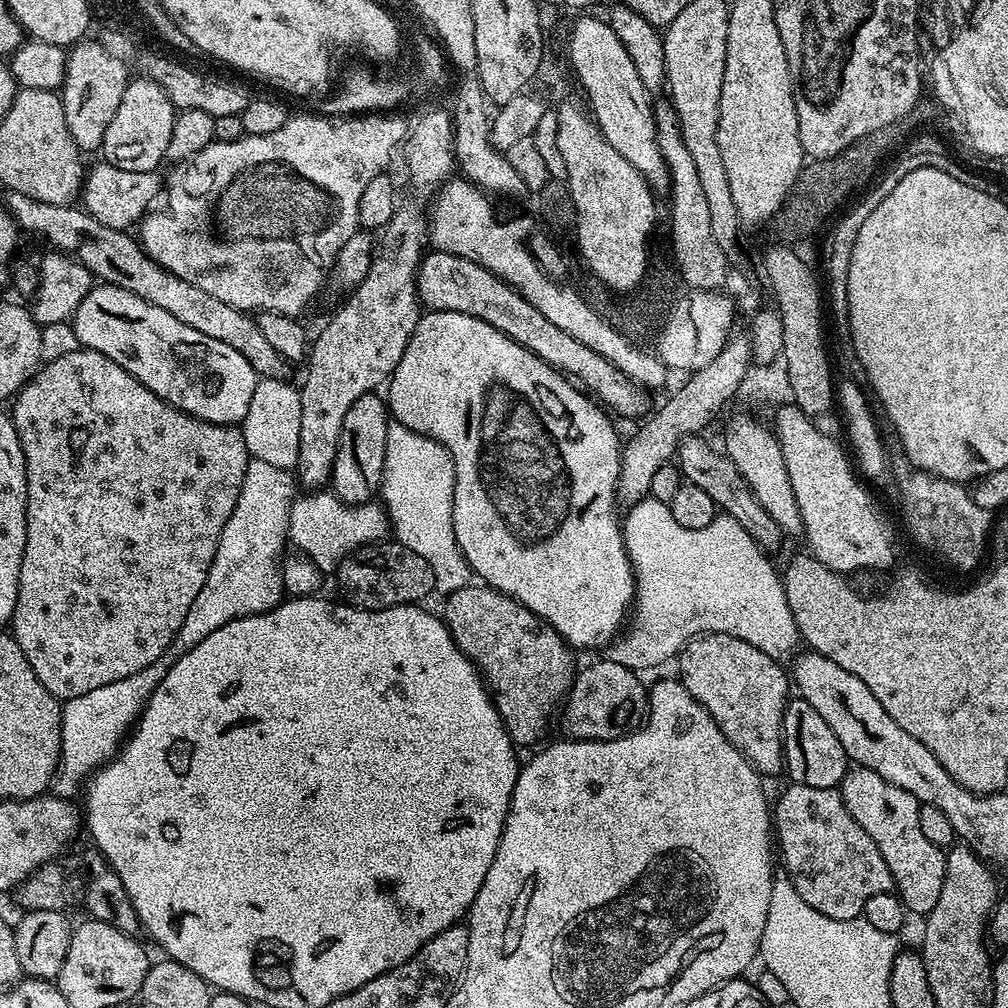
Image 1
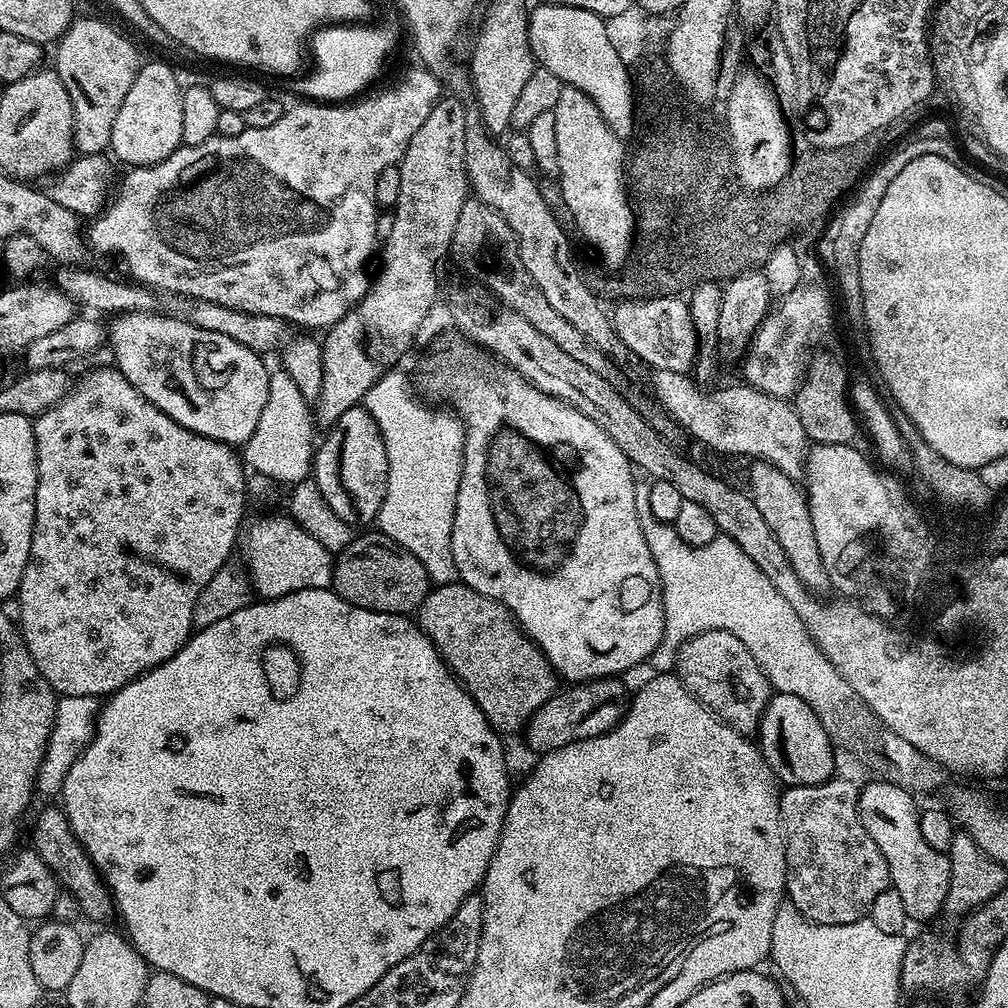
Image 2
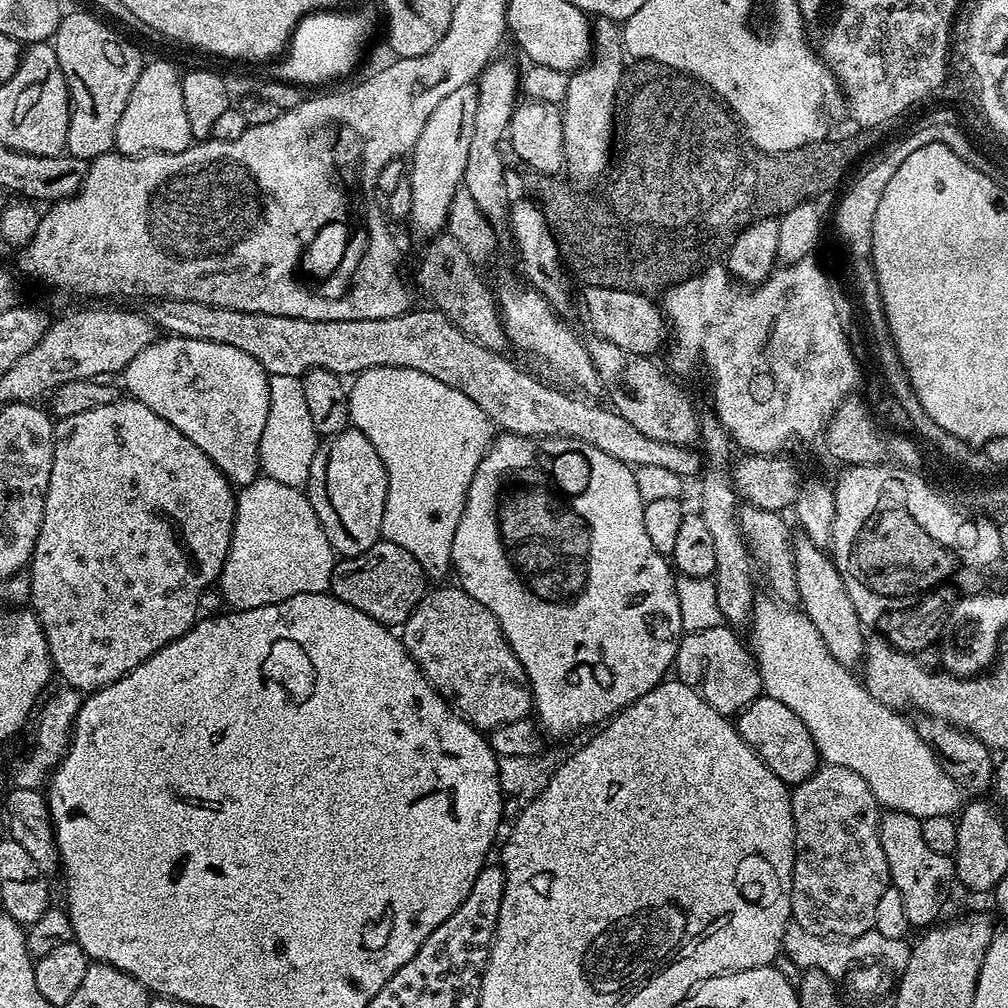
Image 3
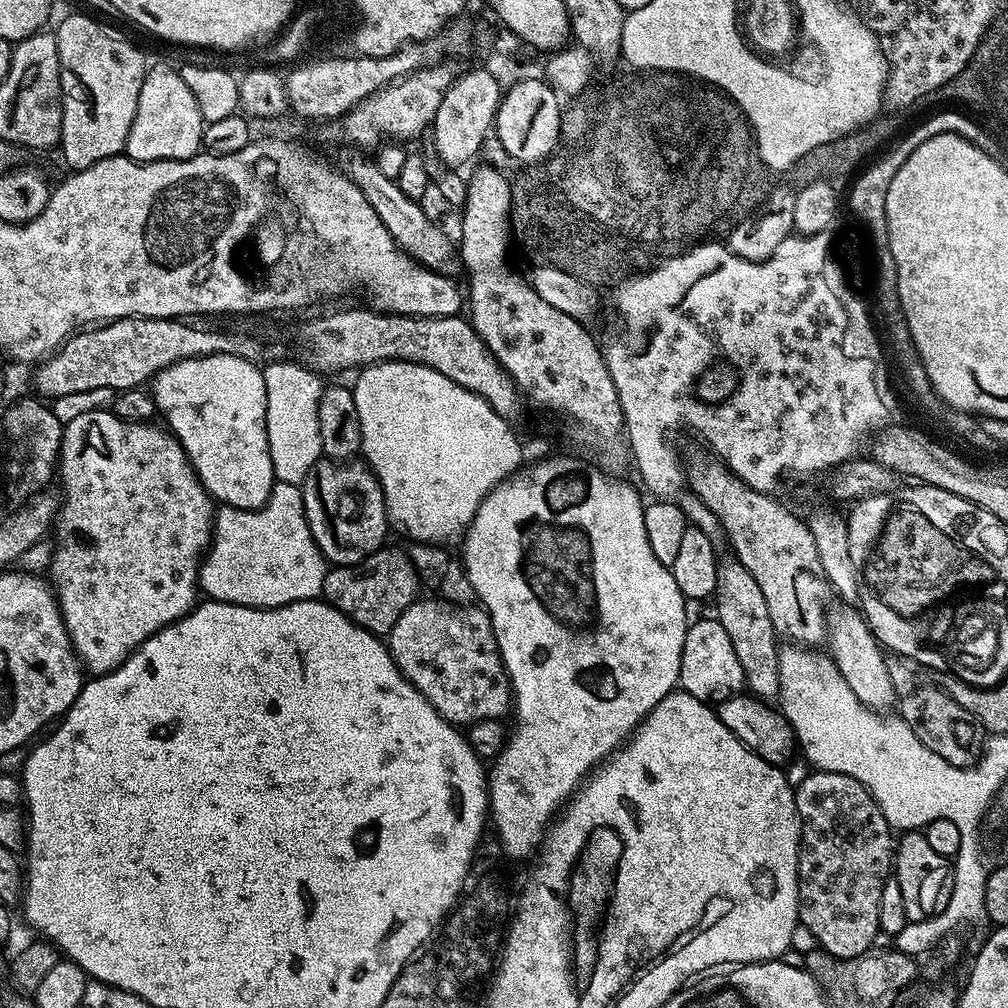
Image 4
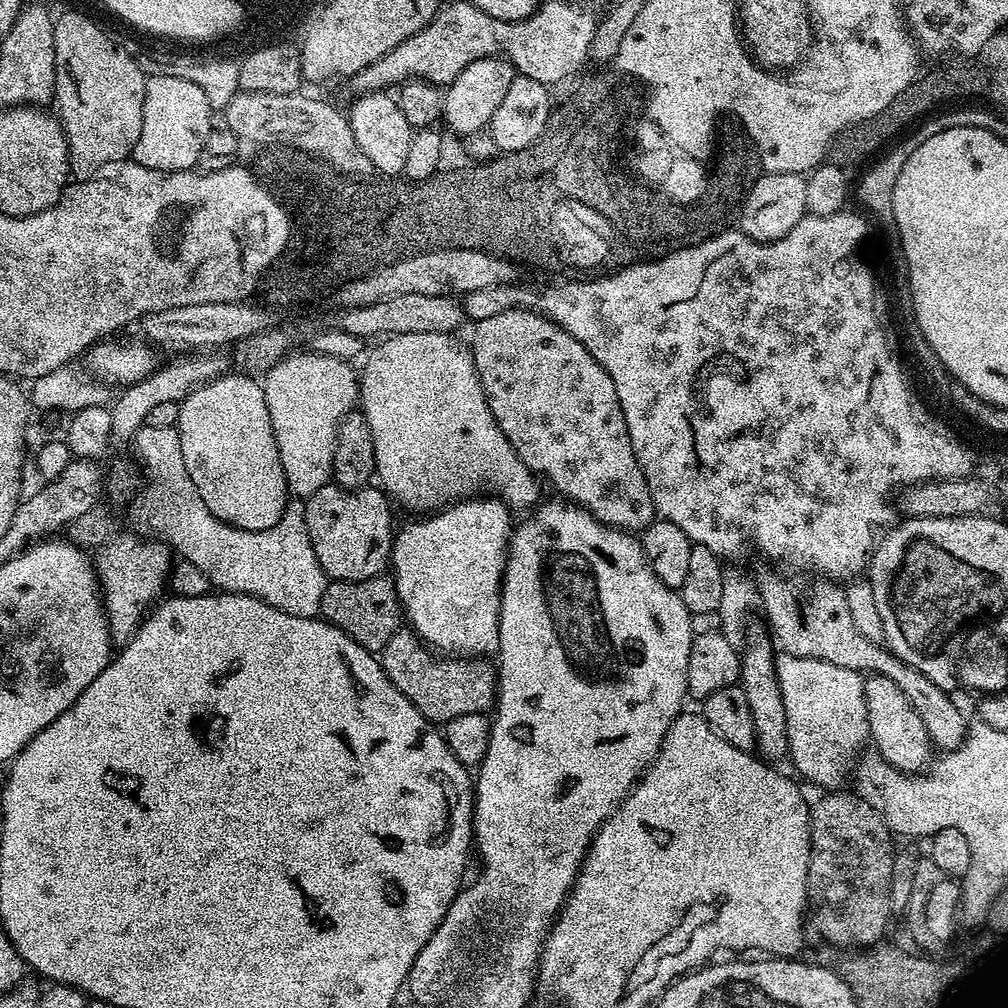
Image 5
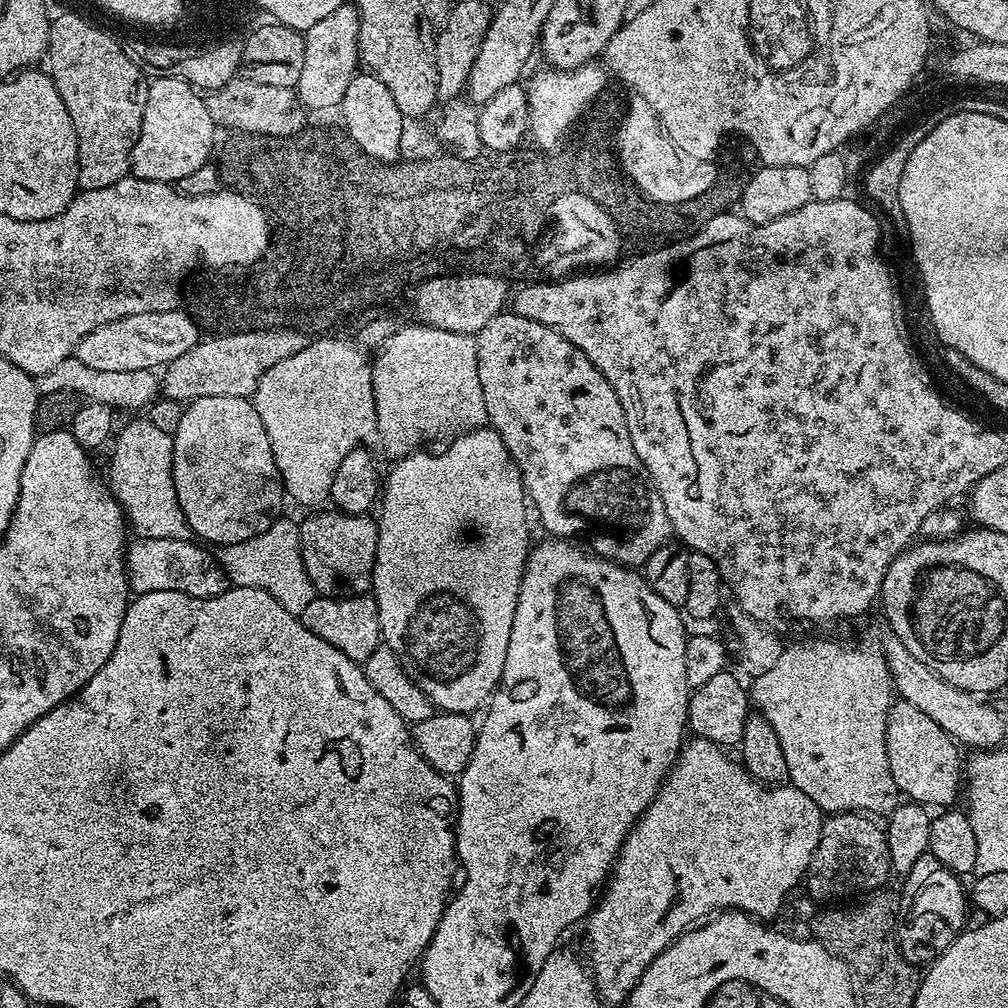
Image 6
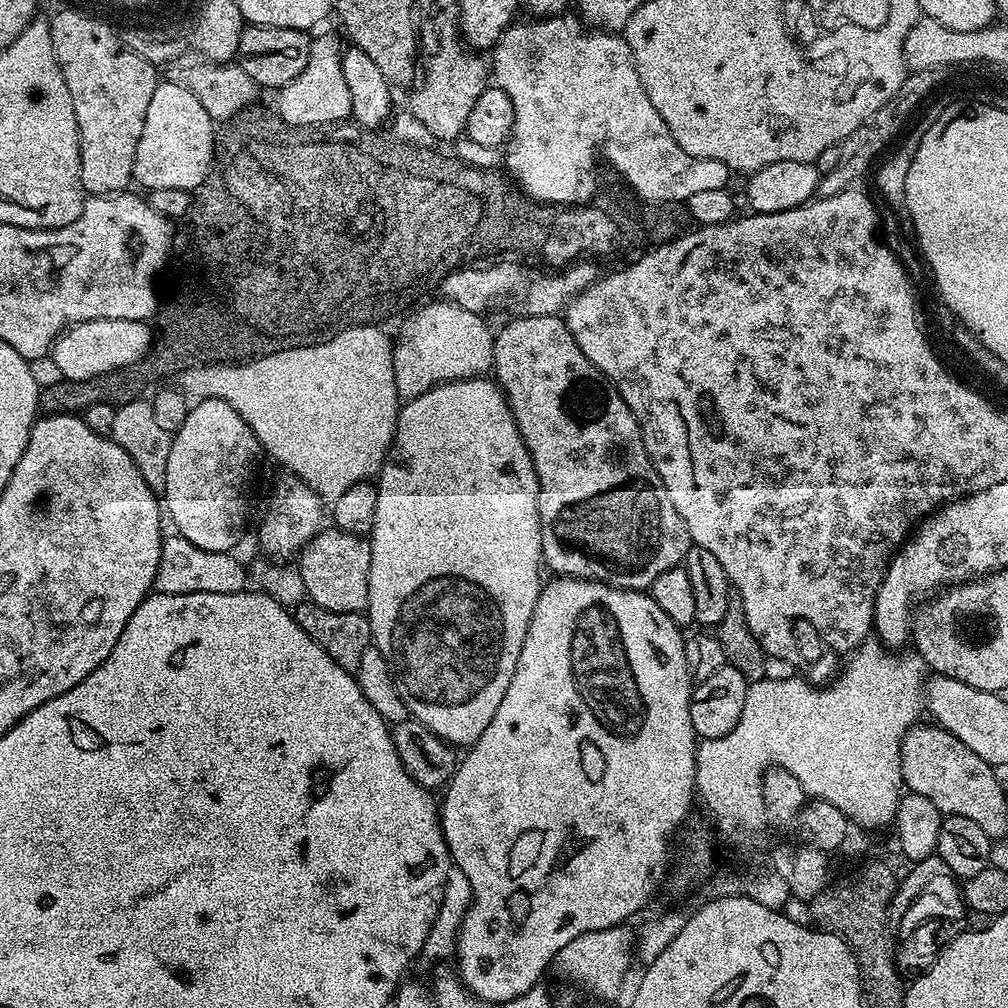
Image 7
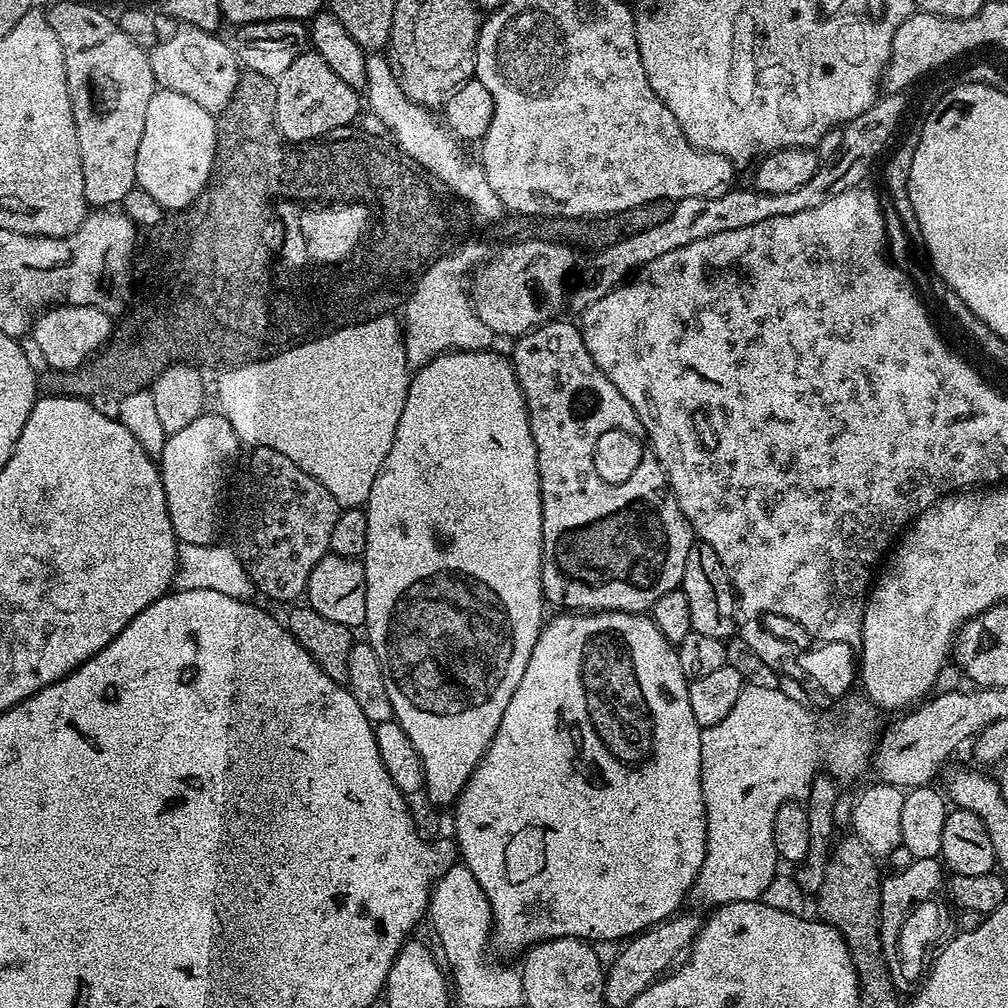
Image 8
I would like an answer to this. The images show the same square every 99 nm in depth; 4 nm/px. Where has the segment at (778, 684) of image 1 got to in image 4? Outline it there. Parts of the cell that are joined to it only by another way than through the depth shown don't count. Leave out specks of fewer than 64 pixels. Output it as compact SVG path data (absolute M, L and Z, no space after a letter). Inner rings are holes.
M715 618L693 619L689 623L686 642L682 646L679 687L705 702L725 700L737 695L745 687L738 654L734 654L734 646L730 646L730 637Z

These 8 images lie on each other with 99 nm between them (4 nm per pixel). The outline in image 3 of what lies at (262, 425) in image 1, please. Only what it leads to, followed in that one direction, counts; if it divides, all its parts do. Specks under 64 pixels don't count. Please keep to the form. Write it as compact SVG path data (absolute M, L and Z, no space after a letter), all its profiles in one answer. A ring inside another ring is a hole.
M269 376L270 410L266 414L266 430L262 430L260 466L263 475L283 482L286 486L304 488L310 478L310 462L318 447L318 433L310 422L306 407L304 382L299 376Z

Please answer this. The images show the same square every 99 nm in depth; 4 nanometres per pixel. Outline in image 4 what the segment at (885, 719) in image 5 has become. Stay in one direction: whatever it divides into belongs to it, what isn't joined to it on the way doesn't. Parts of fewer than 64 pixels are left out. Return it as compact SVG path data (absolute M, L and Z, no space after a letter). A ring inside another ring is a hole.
M843 602L827 609L828 613L828 635L826 637L826 648L832 660L838 666L840 677L854 690L858 702L862 702L867 708L873 708L876 712L885 710L897 703L894 682L890 678L888 660L885 649L876 639L868 621L855 607Z

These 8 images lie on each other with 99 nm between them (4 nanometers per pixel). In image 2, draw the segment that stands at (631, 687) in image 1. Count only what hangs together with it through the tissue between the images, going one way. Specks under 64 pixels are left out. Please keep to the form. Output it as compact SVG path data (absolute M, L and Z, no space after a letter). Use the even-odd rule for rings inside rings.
M620 678L589 680L586 684L569 687L569 692L561 691L552 695L527 722L529 746L536 754L543 754L570 746L575 740L585 740L611 732L628 715L630 692L624 689L624 682Z

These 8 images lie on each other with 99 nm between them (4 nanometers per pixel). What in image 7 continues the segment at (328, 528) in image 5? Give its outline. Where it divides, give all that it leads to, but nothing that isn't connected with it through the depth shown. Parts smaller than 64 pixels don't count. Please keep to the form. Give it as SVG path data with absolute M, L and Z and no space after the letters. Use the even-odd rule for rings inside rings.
M335 526L328 527L317 532L315 538L298 553L305 597L326 610L364 612L368 607L372 545L365 537L342 532Z

